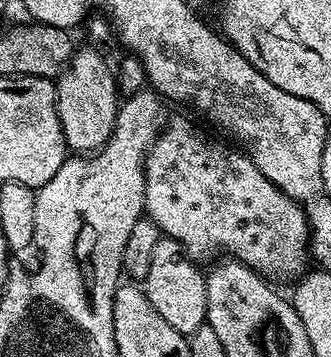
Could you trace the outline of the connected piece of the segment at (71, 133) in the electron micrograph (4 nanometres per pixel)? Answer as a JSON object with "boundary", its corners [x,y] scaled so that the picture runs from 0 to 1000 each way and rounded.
{"boundary":[[[230,132],[166,235],[166,294],[205,417],[227,431],[296,426],[341,375],[363,289],[338,182],[323,182],[320,162],[293,137]]]}

